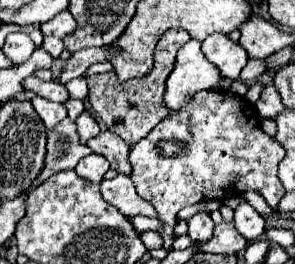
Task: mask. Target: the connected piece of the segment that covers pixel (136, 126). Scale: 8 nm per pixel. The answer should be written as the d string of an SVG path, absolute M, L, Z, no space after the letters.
M170 29L166 31L160 41L156 43L154 51L154 67L148 75L140 79L128 79L128 81L118 81L114 71L108 73L98 73L88 77L88 87L90 87L90 105L98 113L100 121L114 133L118 133L128 145L136 145L140 139L144 139L154 125L158 125L166 115L168 107L164 105L164 87L166 79L174 69L176 53L178 49L190 41L190 35L184 29Z

